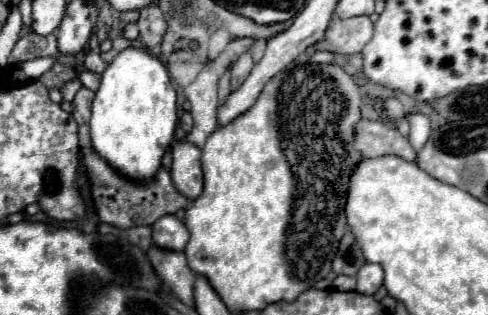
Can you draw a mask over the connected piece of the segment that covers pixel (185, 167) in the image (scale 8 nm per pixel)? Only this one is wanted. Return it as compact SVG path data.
M176 142L172 146L172 182L190 202L196 200L204 188L202 166L200 166L200 148L190 142Z

